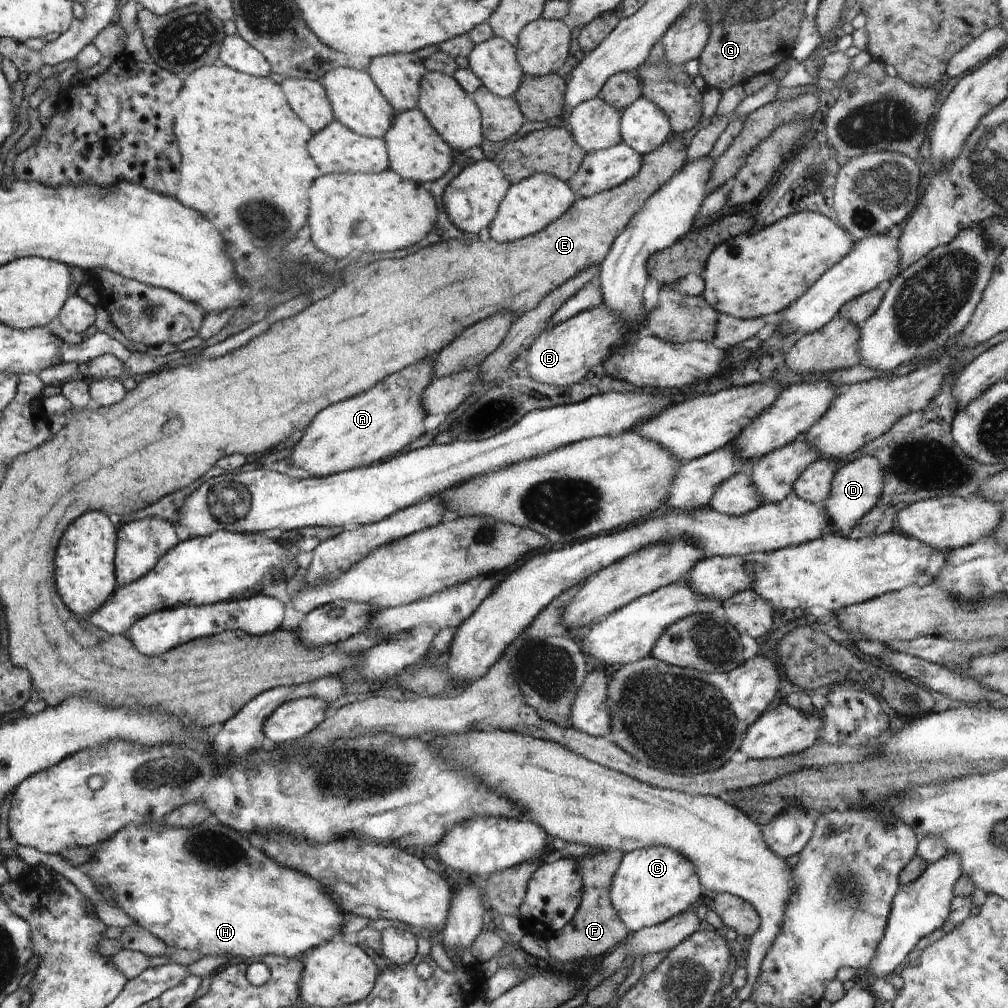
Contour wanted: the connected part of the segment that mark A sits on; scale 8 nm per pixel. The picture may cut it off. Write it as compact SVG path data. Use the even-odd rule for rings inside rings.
M424 360L420 364L408 366L402 372L392 374L390 378L384 378L374 388L365 390L362 394L337 402L323 408L303 430L302 438L292 446L291 454L292 470L301 475L312 477L327 477L350 469L367 467L371 464L380 463L400 451L405 451L408 443L424 432L423 418L425 414L421 409L420 395L431 380L431 360Z

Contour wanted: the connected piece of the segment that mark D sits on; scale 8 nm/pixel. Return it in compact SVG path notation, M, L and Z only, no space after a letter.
M861 456L853 461L843 461L833 476L830 496L822 503L832 530L840 534L841 531L851 529L866 512L870 512L876 506L883 491L883 478L881 462L875 456Z

